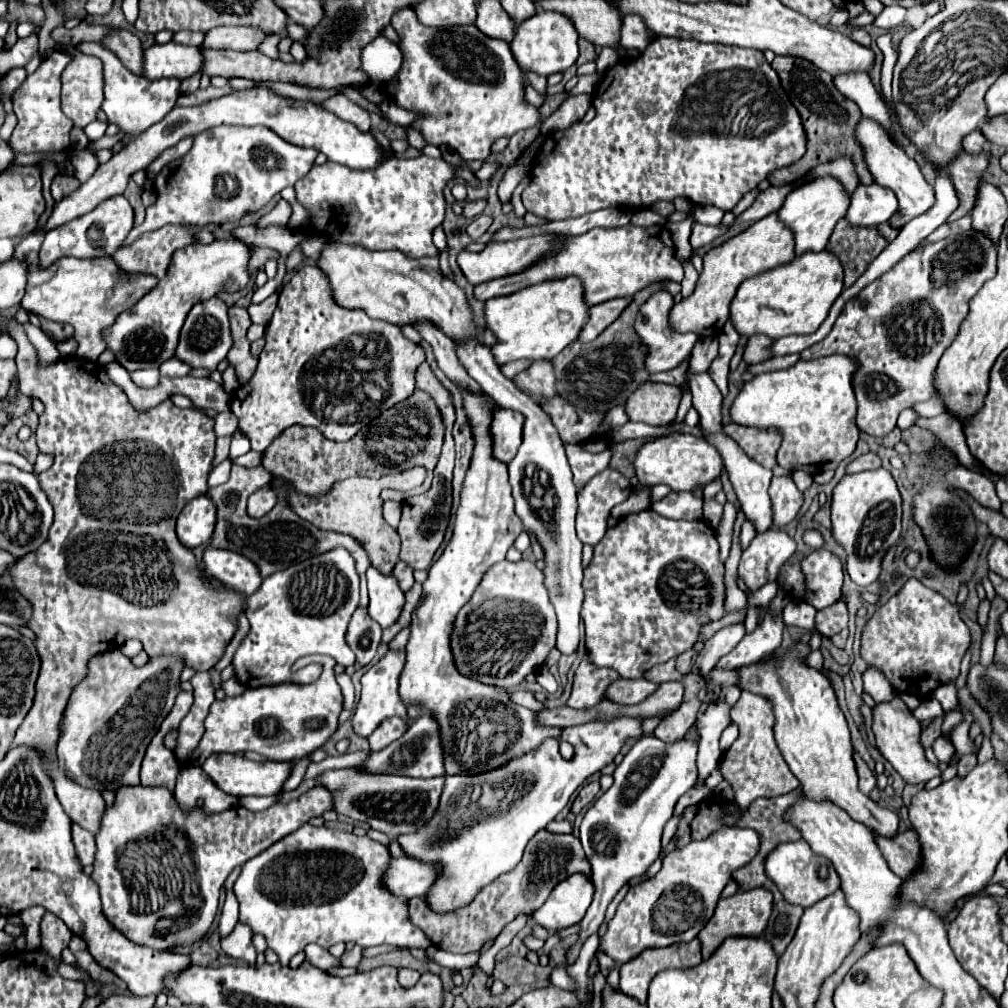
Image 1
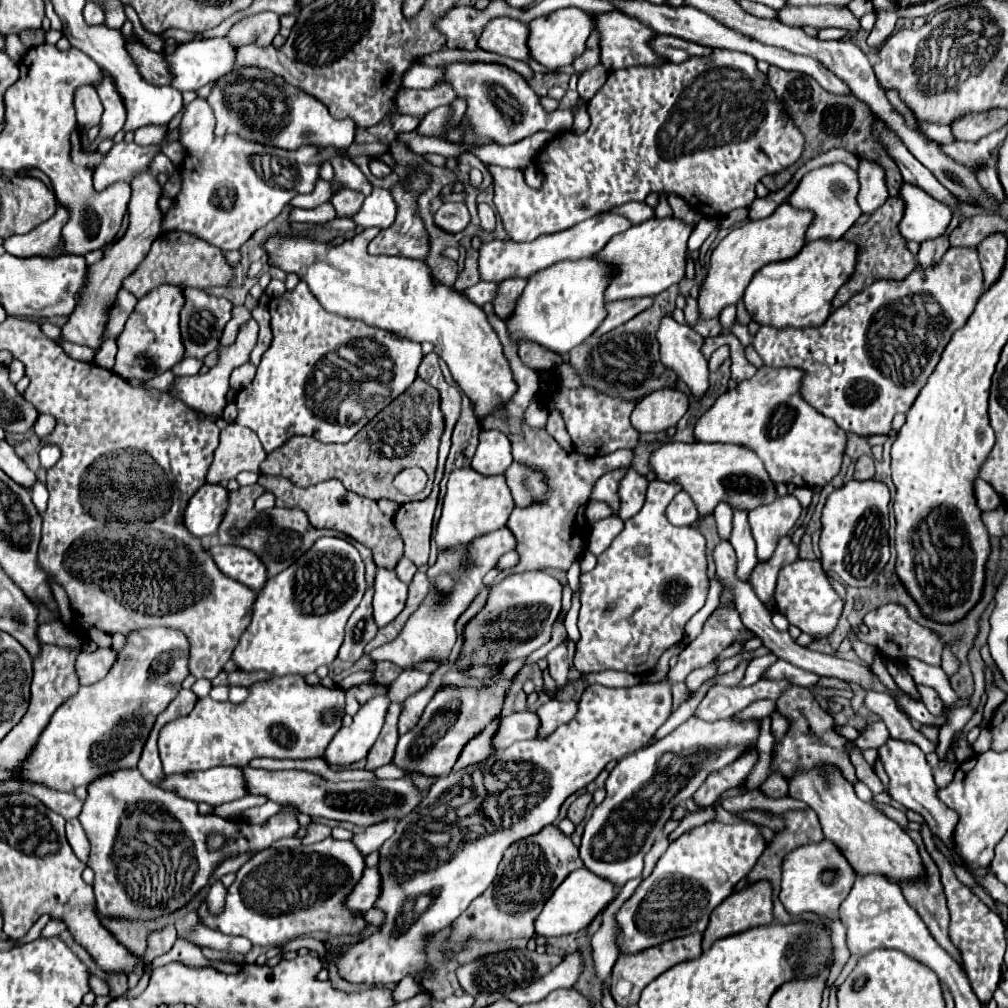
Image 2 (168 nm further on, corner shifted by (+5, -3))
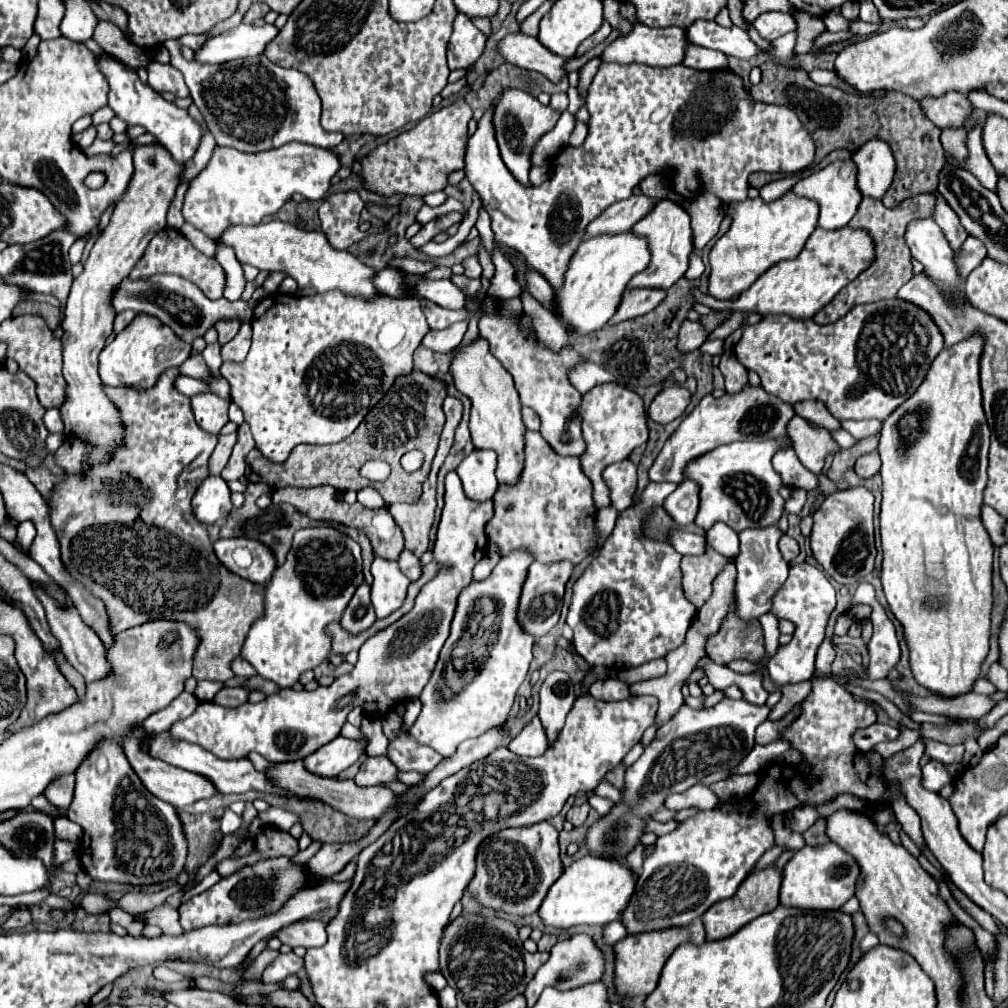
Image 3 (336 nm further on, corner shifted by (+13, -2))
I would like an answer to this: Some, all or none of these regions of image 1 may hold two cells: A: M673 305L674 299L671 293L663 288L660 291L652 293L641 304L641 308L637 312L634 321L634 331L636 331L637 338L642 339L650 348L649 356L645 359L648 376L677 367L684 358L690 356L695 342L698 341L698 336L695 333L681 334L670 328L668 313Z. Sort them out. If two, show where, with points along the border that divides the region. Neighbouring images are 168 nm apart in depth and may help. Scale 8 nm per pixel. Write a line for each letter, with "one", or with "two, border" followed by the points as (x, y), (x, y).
A: one

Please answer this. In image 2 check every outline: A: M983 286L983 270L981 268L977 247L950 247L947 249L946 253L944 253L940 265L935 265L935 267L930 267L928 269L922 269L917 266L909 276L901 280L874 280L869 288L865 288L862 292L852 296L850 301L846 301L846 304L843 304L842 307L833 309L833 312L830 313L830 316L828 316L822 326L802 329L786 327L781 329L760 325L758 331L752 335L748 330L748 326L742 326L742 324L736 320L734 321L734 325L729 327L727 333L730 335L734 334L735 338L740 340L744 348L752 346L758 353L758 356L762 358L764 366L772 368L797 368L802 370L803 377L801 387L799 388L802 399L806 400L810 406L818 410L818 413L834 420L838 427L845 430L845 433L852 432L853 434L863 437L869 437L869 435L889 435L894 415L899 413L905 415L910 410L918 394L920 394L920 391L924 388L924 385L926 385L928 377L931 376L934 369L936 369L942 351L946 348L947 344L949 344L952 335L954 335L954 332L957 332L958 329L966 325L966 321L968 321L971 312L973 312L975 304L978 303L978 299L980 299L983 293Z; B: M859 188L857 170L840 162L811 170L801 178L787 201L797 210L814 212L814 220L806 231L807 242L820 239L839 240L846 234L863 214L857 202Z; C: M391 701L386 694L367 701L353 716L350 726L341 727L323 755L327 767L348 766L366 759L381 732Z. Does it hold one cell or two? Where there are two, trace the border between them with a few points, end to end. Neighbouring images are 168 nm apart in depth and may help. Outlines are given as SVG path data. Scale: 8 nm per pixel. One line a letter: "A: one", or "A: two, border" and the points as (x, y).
A: one
B: one
C: one

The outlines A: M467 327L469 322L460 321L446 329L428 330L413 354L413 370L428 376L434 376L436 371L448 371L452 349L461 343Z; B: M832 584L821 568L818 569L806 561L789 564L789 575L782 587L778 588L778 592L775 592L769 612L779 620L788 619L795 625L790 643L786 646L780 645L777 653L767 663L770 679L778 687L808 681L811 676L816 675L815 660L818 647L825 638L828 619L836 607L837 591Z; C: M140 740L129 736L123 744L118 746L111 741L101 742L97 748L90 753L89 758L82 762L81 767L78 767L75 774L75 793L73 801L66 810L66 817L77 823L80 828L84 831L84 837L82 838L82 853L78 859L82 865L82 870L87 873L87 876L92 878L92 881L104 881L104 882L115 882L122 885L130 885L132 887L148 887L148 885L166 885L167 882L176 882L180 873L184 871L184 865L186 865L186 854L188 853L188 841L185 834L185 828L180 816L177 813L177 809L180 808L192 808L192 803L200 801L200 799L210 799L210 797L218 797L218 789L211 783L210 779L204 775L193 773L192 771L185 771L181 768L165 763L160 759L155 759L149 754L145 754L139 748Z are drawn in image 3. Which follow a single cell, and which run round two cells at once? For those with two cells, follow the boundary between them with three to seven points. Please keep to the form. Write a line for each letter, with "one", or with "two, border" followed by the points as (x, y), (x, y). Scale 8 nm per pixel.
A: two, border (421, 346), (436, 351), (450, 354)
B: one
C: two, border (123, 746), (123, 753), (142, 784), (153, 794), (166, 802), (170, 802), (177, 808)

